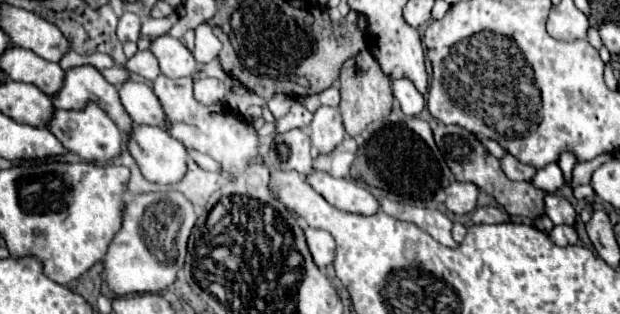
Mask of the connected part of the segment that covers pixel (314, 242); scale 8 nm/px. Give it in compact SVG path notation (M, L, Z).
M306 227L304 233L306 233L306 241L308 241L308 247L312 251L316 265L324 271L326 267L330 267L334 263L336 241L326 231L316 231L312 227Z

